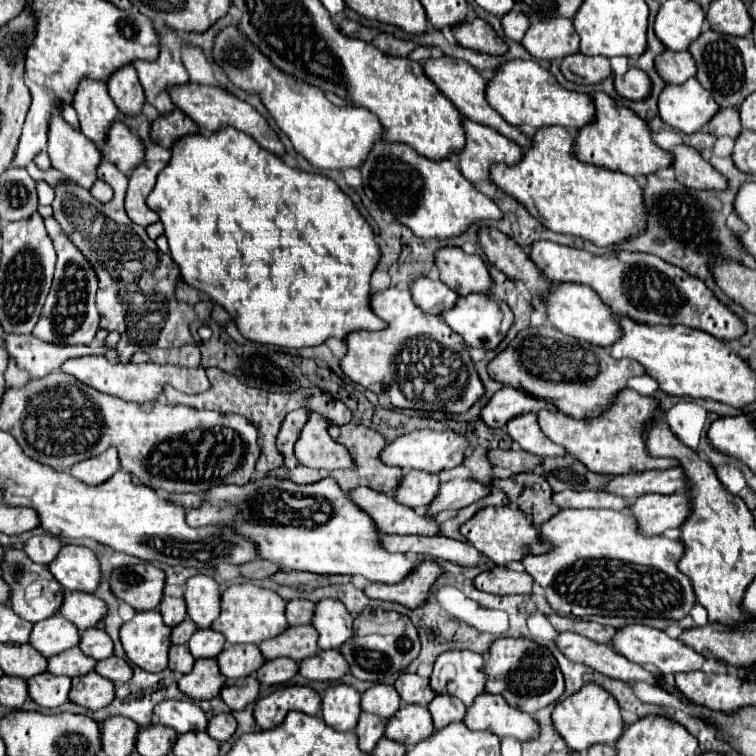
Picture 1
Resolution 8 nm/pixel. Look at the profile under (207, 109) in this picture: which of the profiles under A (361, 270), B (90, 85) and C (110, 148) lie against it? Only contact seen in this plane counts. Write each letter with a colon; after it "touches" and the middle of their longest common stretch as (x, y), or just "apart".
A: touches (252, 137)
B: apart
C: apart

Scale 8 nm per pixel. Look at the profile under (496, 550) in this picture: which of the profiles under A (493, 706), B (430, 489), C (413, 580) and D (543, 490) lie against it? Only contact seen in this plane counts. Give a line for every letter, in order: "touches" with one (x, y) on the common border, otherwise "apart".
A: apart
B: apart
C: apart
D: touches (525, 515)

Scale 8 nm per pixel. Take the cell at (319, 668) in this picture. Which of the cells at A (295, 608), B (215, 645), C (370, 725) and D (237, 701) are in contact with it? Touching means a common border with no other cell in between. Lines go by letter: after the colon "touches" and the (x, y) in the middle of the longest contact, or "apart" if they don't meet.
A: apart
B: apart
C: apart
D: apart

